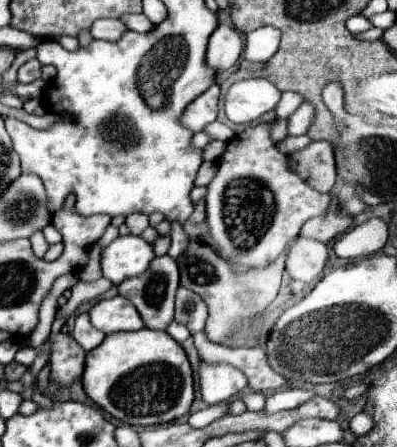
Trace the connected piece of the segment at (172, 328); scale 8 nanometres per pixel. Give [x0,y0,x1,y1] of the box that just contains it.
[166,322,188,342]

